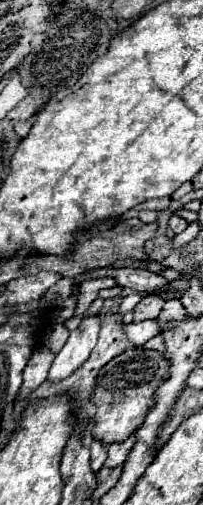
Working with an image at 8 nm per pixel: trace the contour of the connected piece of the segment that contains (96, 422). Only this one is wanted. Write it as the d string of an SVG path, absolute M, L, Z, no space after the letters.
M134 347L106 363L96 377L96 387L92 393L92 403L96 407L96 413L90 423L92 437L102 441L104 445L126 441L142 425L146 411L152 403L152 395L166 377L168 359L160 351Z

